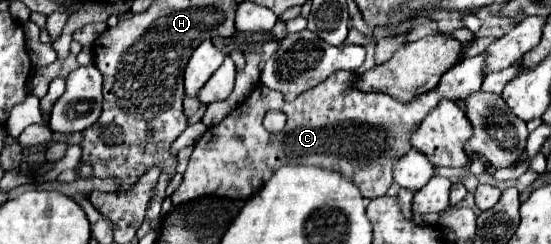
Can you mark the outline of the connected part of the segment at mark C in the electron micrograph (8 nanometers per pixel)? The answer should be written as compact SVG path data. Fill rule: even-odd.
M484 54L464 58L440 78L436 88L404 104L388 94L360 92L354 86L354 72L334 72L334 76L292 102L286 102L280 92L260 84L234 112L230 112L220 124L210 126L196 142L184 180L172 194L172 204L182 204L206 194L248 200L266 184L278 166L286 164L330 168L354 182L364 198L386 196L394 182L392 168L396 160L412 148L410 134L420 128L422 120L438 106L440 100L458 102L478 92L484 78L482 68ZM274 108L288 116L284 130L276 134L262 126L264 114Z

